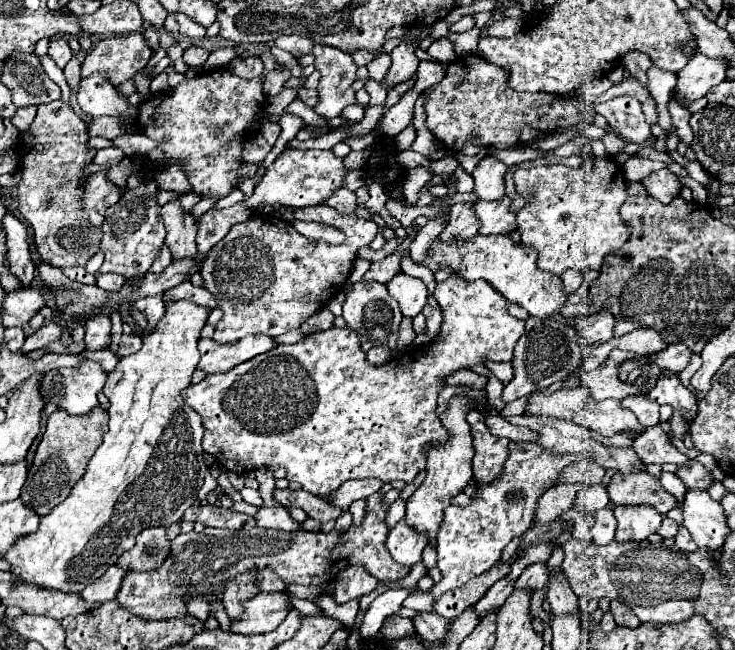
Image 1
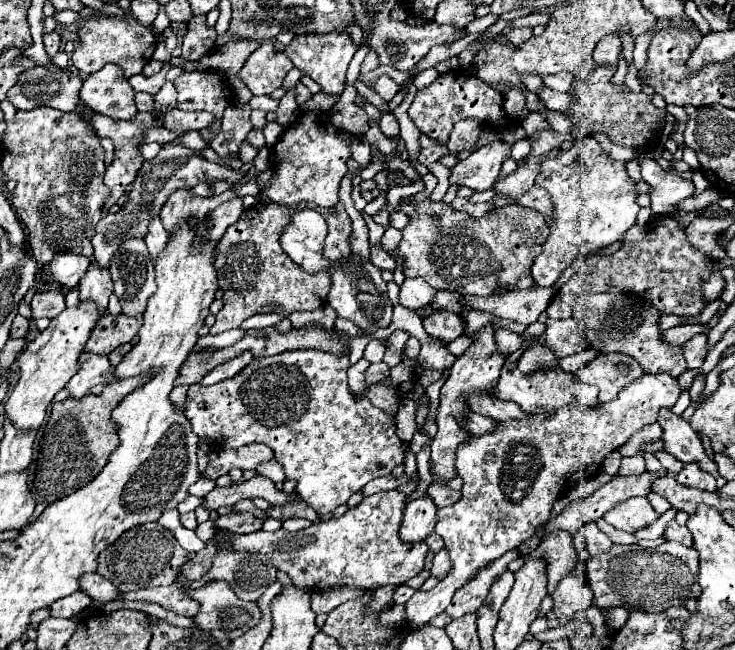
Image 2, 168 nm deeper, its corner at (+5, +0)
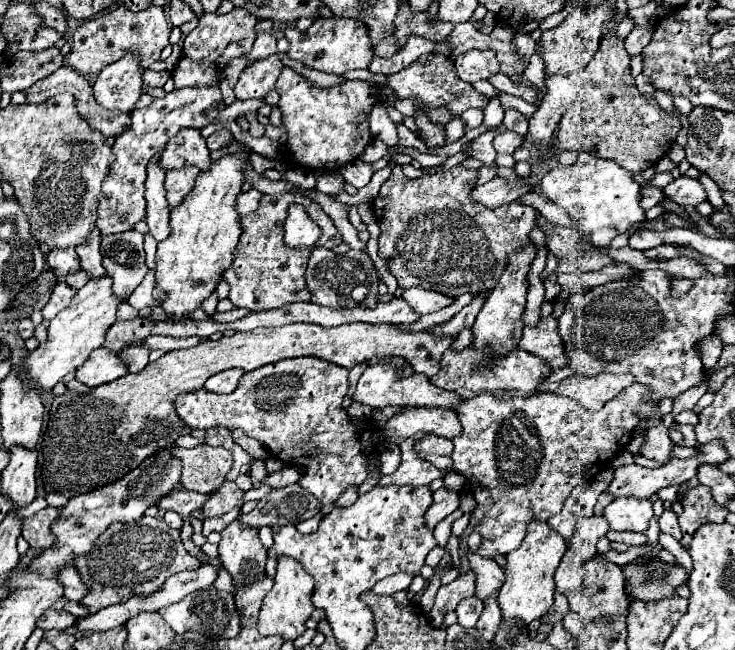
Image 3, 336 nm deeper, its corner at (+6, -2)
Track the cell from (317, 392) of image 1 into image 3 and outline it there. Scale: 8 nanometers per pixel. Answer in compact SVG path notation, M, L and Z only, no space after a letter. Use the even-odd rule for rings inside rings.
M317 357L285 359L245 373L239 381L239 387L229 395L209 393L207 389L179 395L175 399L175 411L191 429L241 427L245 435L263 443L285 465L305 467L299 485L311 491L323 505L327 505L327 503L335 503L341 491L345 491L349 485L361 485L365 481L365 477L369 475L369 461L377 451L373 435L377 435L379 429L369 429L369 421L353 423L347 417L347 413L341 409L341 401L349 388L348 375L348 369L331 365L329 361Z

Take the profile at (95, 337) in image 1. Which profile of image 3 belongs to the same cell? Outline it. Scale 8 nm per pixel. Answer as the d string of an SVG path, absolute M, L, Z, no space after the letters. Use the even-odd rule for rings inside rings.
M95 227L95 229L91 231L91 235L87 237L87 241L81 243L81 245L75 249L77 255L79 255L79 259L81 259L81 269L87 271L87 273L91 273L93 279L105 275L103 265L101 265L99 243L101 243L101 233L99 233L99 229Z

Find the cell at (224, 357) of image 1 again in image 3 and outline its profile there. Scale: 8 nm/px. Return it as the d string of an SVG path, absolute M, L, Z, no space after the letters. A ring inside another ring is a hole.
M227 369L223 373L217 373L205 381L205 389L211 393L231 393L235 391L243 371L241 369Z

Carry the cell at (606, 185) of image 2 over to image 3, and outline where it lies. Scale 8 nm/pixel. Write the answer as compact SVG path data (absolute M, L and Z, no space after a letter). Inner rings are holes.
M585 151L579 153L573 167L555 167L547 173L541 181L541 193L579 221L587 245L609 247L617 235L645 221L645 211L639 205L639 183L633 175L615 161L599 159Z

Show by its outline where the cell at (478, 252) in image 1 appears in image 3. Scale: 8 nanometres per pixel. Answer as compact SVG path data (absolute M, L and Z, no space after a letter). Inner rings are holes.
M399 163L391 165L391 175L383 181L379 195L373 199L371 207L375 211L381 235L379 235L379 257L389 261L389 271L397 279L401 289L423 287L433 289L449 297L457 297L463 293L479 293L489 291L499 281L507 265L507 255L527 245L529 233L535 227L537 211L521 201L507 203L497 209L479 207L471 203L471 191L477 185L477 171L467 169L463 165L451 167L441 173L425 175L421 179L409 179L403 175Z

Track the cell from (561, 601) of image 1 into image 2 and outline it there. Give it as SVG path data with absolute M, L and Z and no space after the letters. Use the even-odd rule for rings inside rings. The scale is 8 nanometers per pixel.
M550 533L528 557L542 557L546 561L548 595L552 595L558 581L562 581L564 575L574 567L576 549L568 533Z

